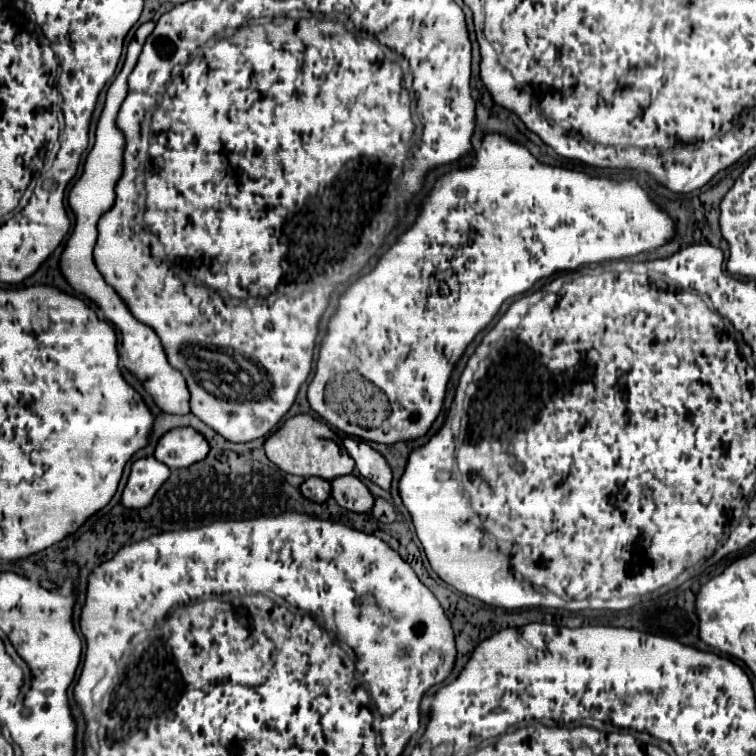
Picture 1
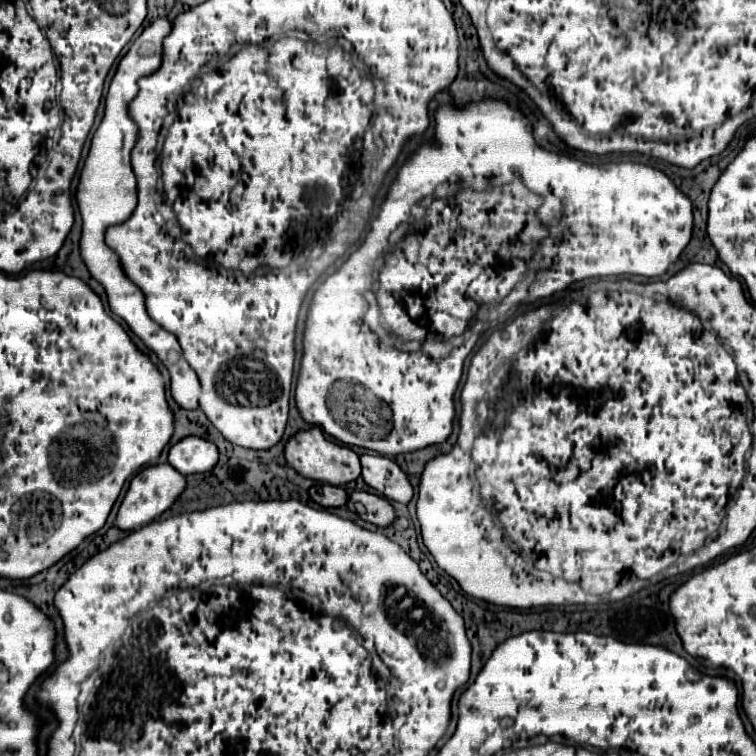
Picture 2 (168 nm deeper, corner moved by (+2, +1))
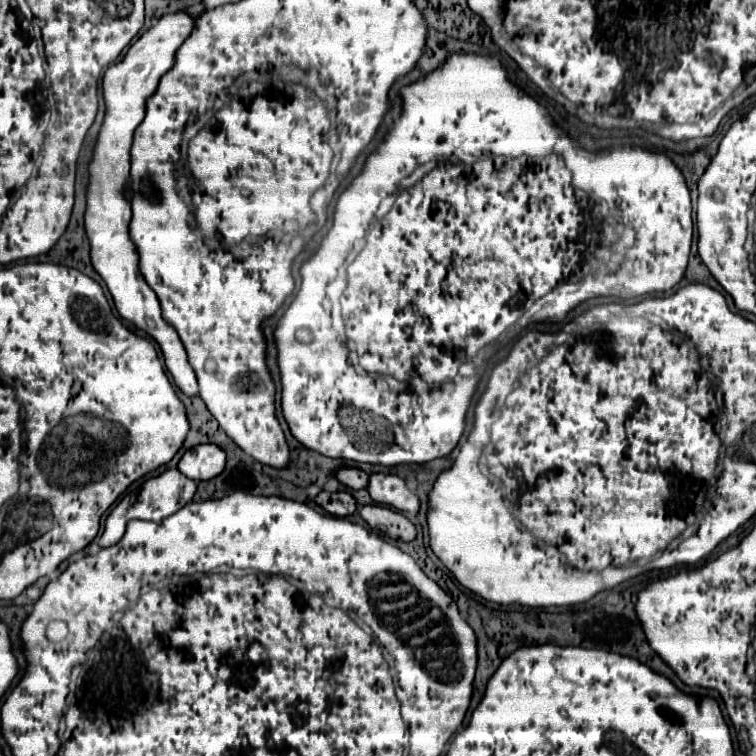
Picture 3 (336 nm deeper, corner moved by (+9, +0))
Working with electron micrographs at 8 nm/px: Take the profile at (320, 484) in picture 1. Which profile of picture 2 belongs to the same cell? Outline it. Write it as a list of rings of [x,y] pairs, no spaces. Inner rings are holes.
[[[320,483],[310,489],[310,497],[322,507],[342,507],[348,501],[348,491],[342,487]]]

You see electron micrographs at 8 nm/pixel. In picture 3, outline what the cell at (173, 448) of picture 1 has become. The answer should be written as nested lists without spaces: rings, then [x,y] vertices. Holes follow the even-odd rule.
[[[199,444],[183,454],[177,468],[191,480],[209,480],[223,472],[225,452],[217,444]]]

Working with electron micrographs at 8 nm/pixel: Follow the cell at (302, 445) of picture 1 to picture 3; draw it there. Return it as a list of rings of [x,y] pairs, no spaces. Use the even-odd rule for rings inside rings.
[[[343,466],[335,472],[335,478],[345,484],[347,488],[351,490],[361,490],[367,486],[367,480],[369,480],[369,474],[363,472],[361,468],[353,468],[353,466]]]

